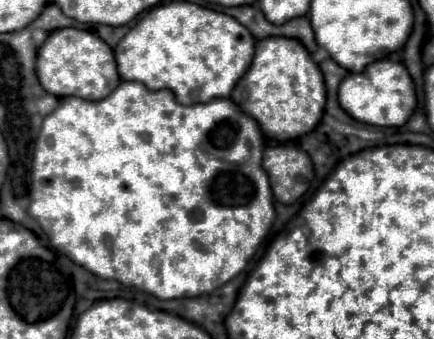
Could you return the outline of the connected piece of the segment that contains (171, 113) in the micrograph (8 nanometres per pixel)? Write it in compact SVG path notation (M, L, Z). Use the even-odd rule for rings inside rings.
M120 82L120 86L100 102L64 98L62 104L44 118L34 148L28 214L38 220L56 250L60 250L74 264L94 272L100 278L112 278L126 286L140 288L160 300L210 294L246 268L248 260L254 256L276 216L268 174L262 168L262 150L264 136L258 122L252 116L244 114L240 106L236 106L230 98L214 98L206 104L184 106L176 102L170 90L148 90L142 82Z

